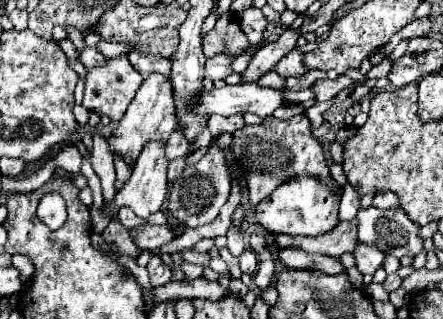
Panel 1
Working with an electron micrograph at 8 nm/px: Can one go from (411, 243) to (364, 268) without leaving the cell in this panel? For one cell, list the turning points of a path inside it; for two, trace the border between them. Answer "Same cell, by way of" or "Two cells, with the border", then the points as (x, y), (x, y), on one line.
Two cells, with the border (359, 242), (366, 245), (374, 245), (374, 247), (377, 247), (379, 250), (382, 250), (382, 253), (385, 253), (385, 256)

